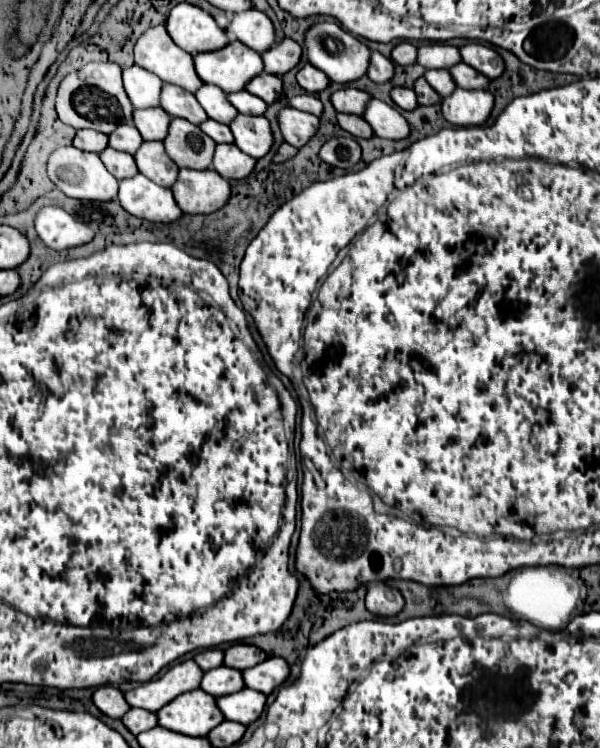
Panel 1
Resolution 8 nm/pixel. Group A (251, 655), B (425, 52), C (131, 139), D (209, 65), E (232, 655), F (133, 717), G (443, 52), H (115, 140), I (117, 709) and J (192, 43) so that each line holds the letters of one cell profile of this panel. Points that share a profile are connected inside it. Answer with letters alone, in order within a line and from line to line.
A E
B G
C H
D
F
I
J

